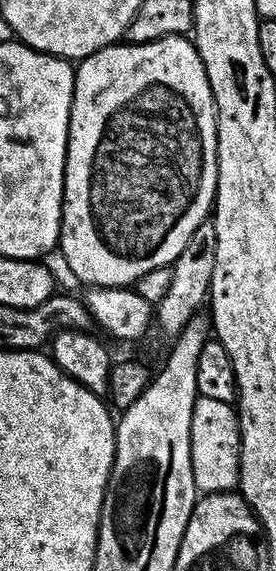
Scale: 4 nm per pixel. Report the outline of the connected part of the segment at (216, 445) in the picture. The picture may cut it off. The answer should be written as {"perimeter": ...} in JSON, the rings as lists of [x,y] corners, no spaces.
{"perimeter":[[[204,396],[196,400],[191,423],[191,465],[193,466],[193,482],[200,493],[230,492],[238,485],[239,417],[232,405],[217,402],[217,398],[205,398]]]}

